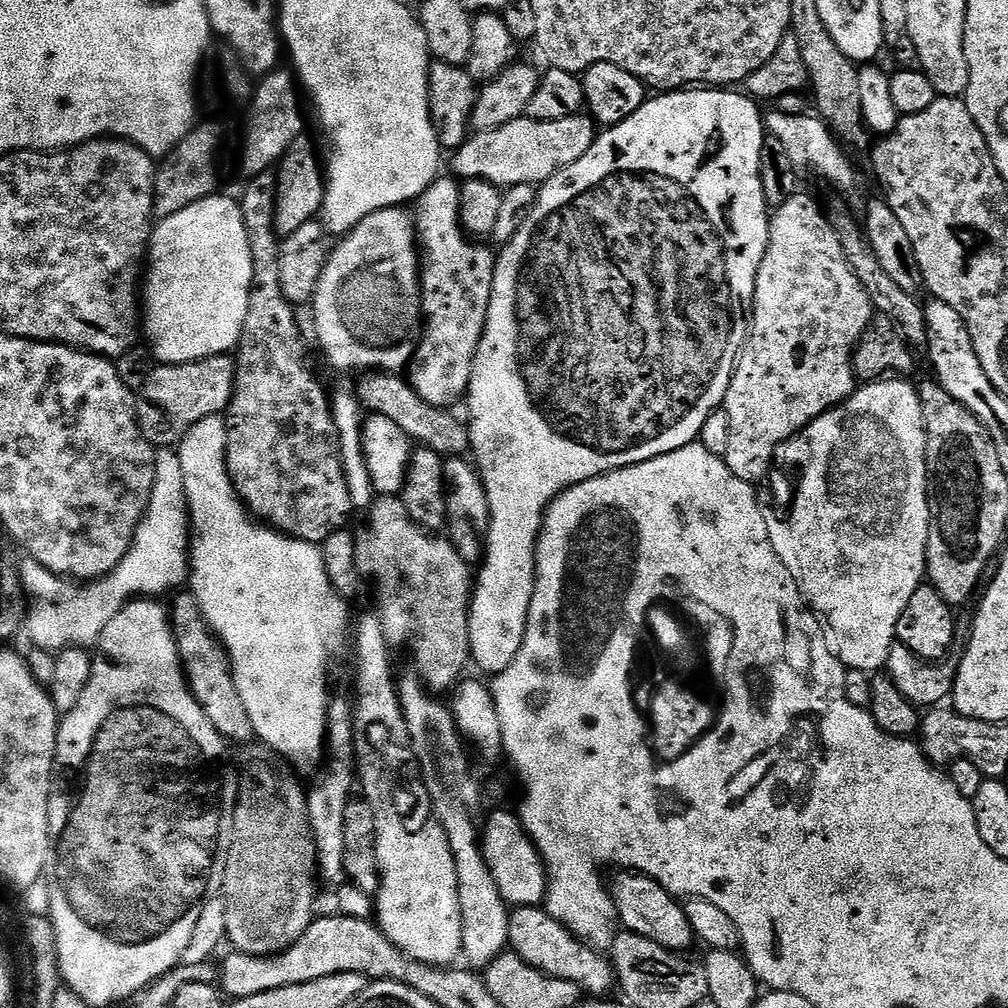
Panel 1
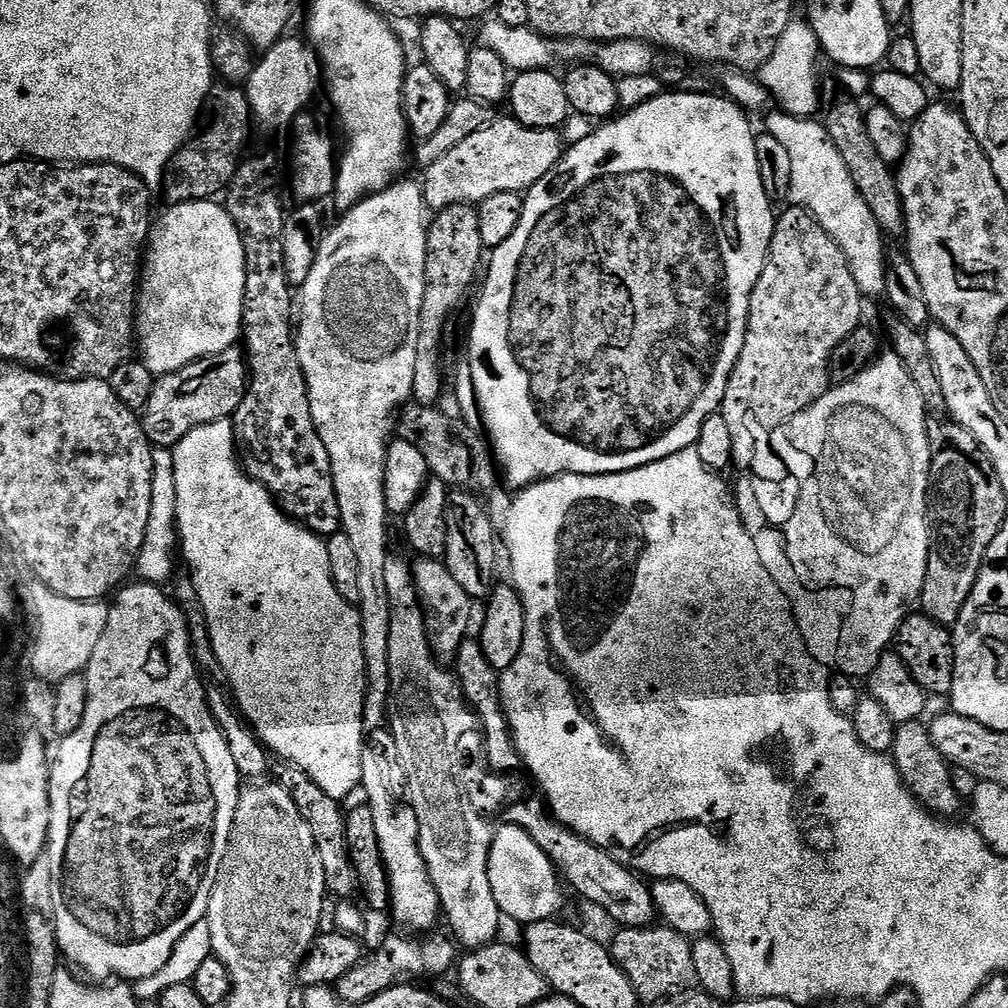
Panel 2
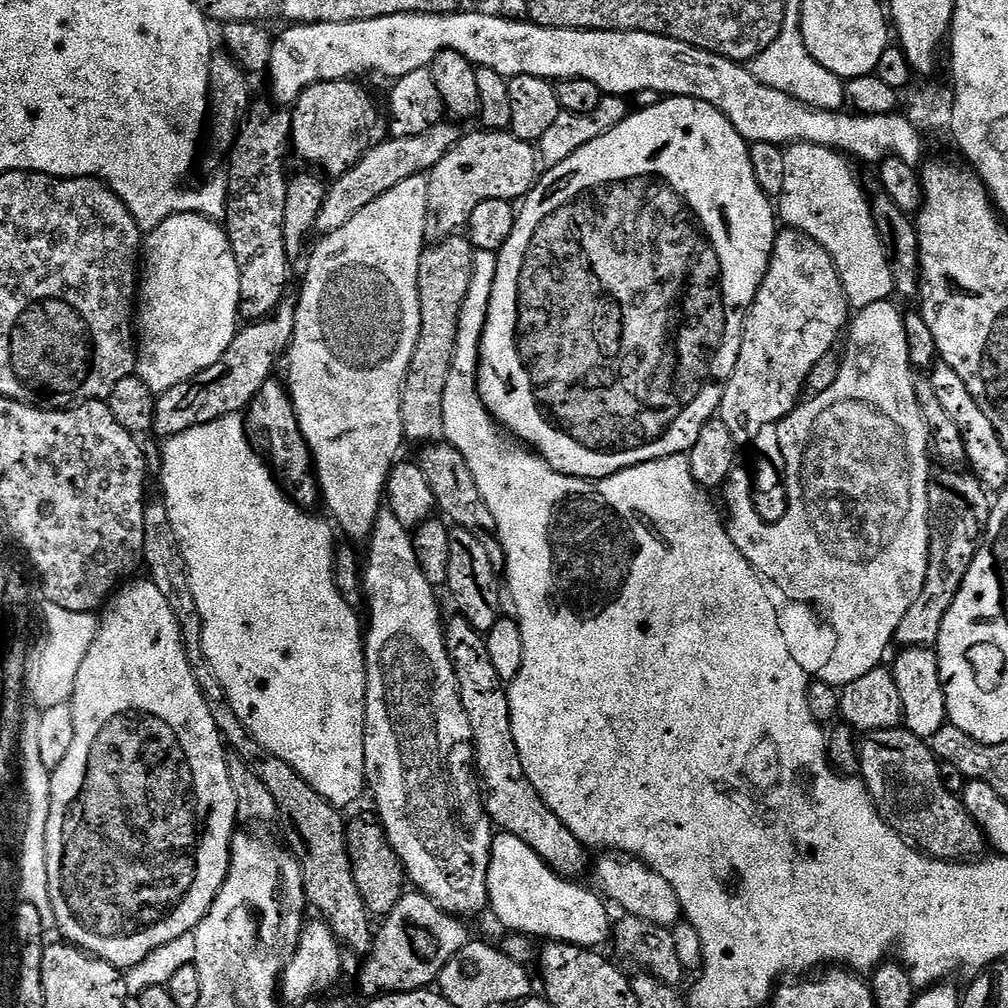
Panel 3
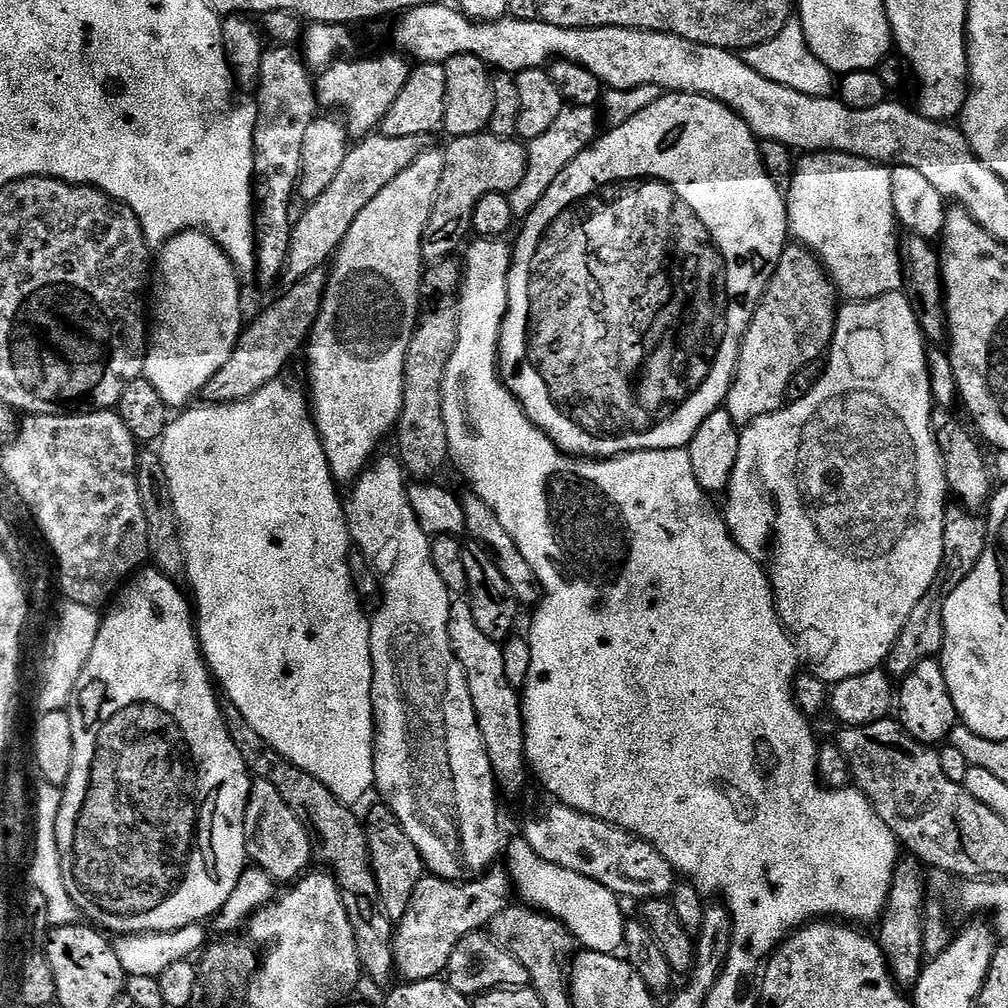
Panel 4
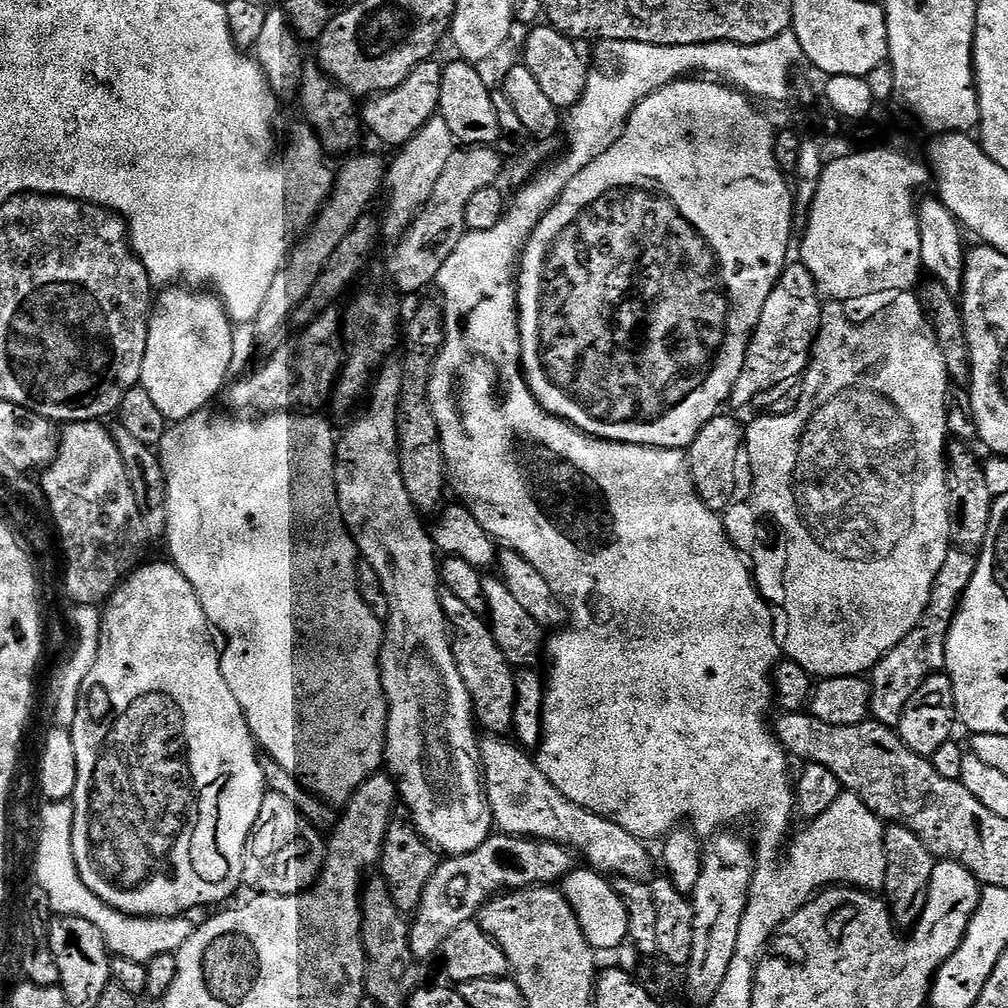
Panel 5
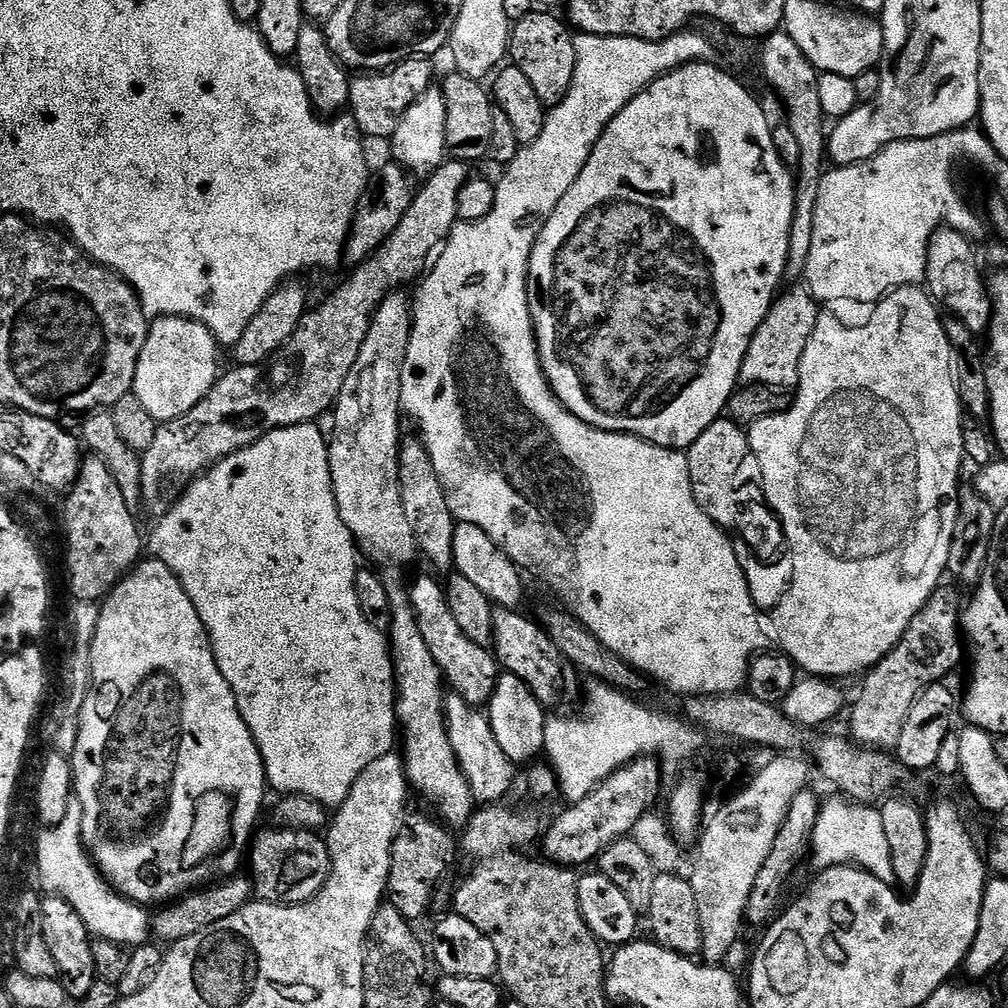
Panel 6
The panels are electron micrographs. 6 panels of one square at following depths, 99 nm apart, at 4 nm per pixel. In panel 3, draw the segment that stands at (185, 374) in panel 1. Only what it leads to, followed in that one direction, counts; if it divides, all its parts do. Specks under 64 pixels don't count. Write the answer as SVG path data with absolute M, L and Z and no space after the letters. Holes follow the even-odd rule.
M285 302L279 304L271 316L255 322L245 323L245 328L243 325L237 331L234 342L226 350L226 354L222 354L222 358L218 358L218 362L214 362L214 366L194 374L194 378L190 378L170 390L159 393L156 402L154 432L157 432L161 438L177 436L178 433L190 430L199 424L205 424L223 416L234 416L243 413L255 400L256 395L260 393L262 386L266 386L266 382L273 379L275 372L272 371L275 370L276 363L283 356L285 359L286 353L291 349L292 335L296 330L296 310L297 305L295 303Z

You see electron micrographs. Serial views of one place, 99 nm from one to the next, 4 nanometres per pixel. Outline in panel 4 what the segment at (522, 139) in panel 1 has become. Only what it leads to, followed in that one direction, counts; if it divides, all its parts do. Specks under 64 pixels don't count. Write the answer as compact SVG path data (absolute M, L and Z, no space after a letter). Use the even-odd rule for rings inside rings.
M485 130L476 136L458 137L451 141L449 148L443 149L446 166L442 170L442 186L438 186L430 222L424 232L425 261L449 259L455 253L452 251L460 243L465 243L464 235L469 235L472 227L472 211L480 199L491 192L509 194L522 182L527 169L525 145L515 139L503 140L500 136L491 136L490 133Z

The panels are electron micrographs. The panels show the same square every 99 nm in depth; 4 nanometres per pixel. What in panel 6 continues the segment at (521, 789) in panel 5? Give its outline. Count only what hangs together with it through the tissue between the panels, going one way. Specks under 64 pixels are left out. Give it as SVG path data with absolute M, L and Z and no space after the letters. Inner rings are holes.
M452 694L444 701L444 721L448 727L450 746L468 780L473 801L480 806L501 803L508 792L508 784L516 780L518 768L510 758L506 758L506 754L502 754L502 746L498 746L494 738L487 715L479 707L467 704L461 696Z

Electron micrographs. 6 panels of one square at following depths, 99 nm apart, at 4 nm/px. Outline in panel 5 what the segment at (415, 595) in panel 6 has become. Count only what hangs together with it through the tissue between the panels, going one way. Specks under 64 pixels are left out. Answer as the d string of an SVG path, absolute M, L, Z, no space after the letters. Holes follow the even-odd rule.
M447 590L441 591L440 605L444 607L444 615L454 633L450 640L452 654L456 659L458 674L462 674L462 682L466 682L466 690L472 699L477 725L493 736L503 737L511 733L516 701L513 665L509 664L502 650L498 650L487 623L468 609L460 598L454 598L454 594Z

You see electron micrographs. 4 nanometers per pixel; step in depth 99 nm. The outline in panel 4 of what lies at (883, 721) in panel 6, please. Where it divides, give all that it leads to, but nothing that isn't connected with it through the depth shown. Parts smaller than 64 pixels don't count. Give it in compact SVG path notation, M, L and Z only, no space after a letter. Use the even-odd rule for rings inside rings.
M963 506L949 507L944 513L944 567L941 568L936 581L914 606L914 614L906 622L896 645L890 650L886 661L886 671L893 678L909 676L922 662L939 657L944 648L944 599L953 588L957 588L978 566L982 554L988 545L988 525L979 515L973 514Z

